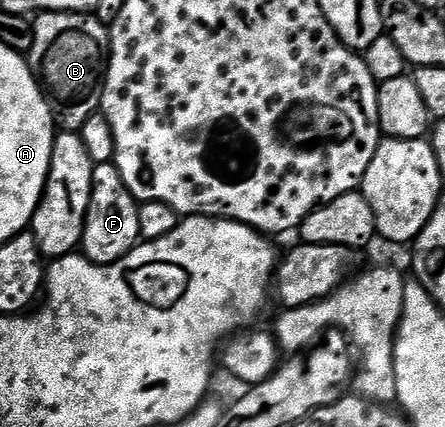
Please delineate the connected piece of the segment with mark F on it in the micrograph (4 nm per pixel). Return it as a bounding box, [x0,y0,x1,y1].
[83,164,141,265]

